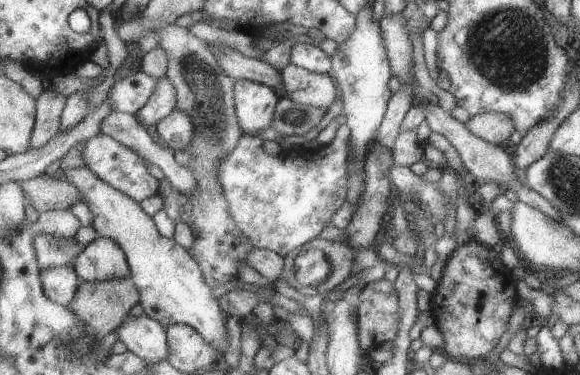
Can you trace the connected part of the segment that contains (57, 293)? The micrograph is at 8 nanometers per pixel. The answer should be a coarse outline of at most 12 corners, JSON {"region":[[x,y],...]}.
{"region":[[76,267],[43,270],[46,293],[70,307],[82,278]]}

